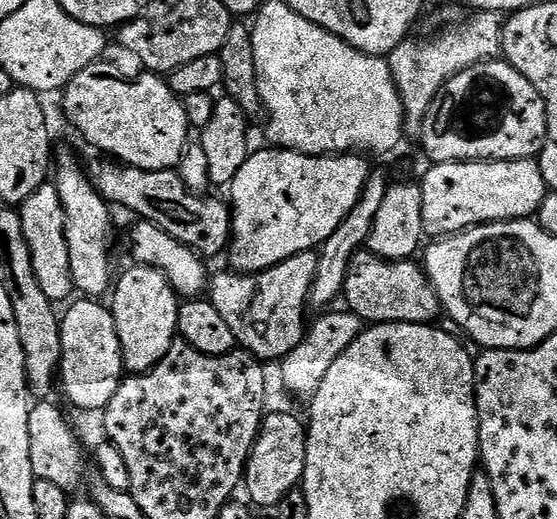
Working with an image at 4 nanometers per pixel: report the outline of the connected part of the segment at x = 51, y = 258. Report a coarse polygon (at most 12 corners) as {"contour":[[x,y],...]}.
{"contour":[[54,181],[19,215],[33,270],[51,302],[76,293]]}

